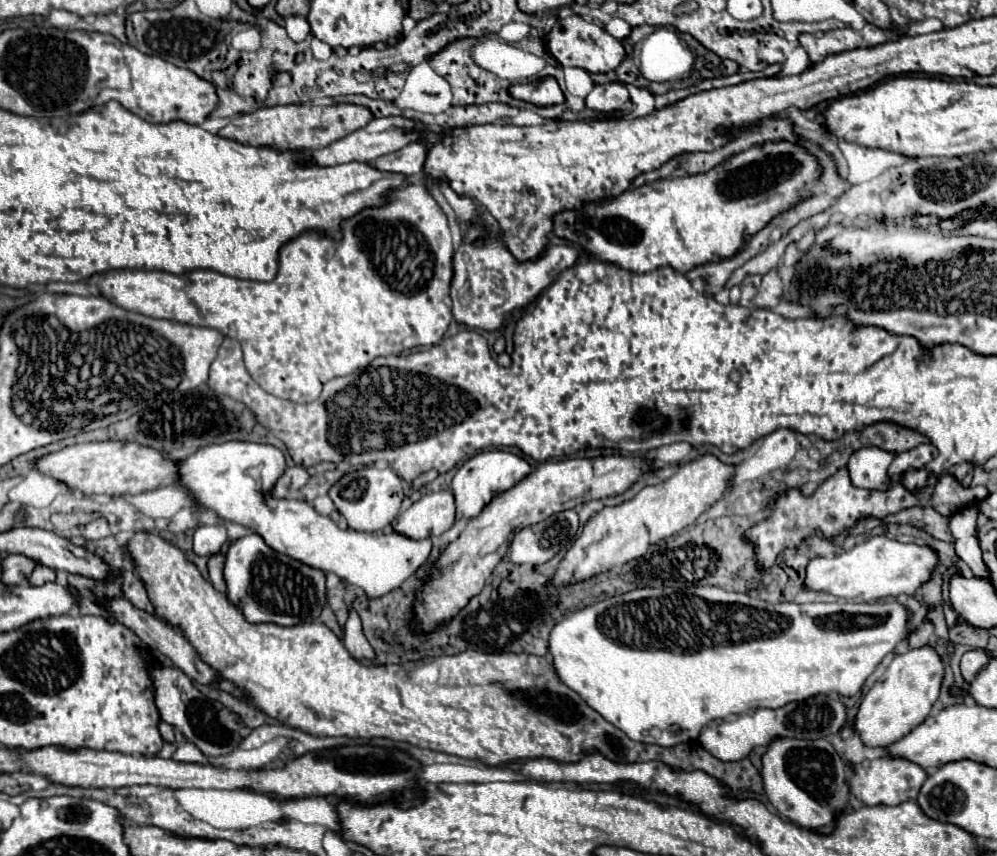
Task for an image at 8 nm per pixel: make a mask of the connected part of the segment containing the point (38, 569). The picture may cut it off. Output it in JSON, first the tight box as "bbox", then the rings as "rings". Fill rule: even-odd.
{"bbox":[29,565,57,586],"rings":[[[37,565],[29,577],[32,586],[41,586],[46,582],[53,582],[57,577],[57,571],[46,568],[43,565]]]}

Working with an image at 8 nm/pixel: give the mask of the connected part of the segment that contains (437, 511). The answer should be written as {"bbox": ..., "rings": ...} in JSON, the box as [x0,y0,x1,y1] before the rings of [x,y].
{"bbox":[393,489,455,539],"rings":[[[443,489],[437,493],[427,493],[415,501],[405,513],[399,515],[399,521],[393,525],[393,531],[409,539],[427,539],[439,537],[455,523],[455,499],[451,491]]]}

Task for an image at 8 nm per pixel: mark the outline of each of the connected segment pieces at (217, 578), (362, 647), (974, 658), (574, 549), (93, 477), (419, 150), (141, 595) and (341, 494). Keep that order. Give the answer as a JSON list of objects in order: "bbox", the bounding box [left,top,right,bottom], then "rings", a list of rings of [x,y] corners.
[{"bbox":[207,553,225,591],"rings":[[[215,553],[209,557],[207,567],[209,567],[209,581],[213,583],[213,587],[217,591],[225,591],[225,577],[223,577],[223,565],[225,565],[225,555],[223,553]]]},{"bbox":[343,609,375,659],"rings":[[[349,609],[349,619],[345,623],[345,639],[343,639],[347,651],[355,657],[355,659],[373,659],[375,651],[371,649],[369,641],[365,639],[363,631],[361,631],[361,619],[355,613],[355,609]]]},{"bbox":[961,651,981,681],"rings":[[[967,651],[967,658],[961,662],[961,673],[965,681],[969,681],[969,675],[977,675],[981,671],[981,651]]]},{"bbox":[553,455,735,583],"rings":[[[703,455],[689,463],[683,463],[679,471],[653,487],[641,489],[631,501],[617,507],[605,507],[595,517],[591,517],[581,533],[581,537],[571,545],[565,559],[553,575],[553,583],[573,583],[589,579],[591,575],[619,567],[631,559],[639,559],[649,545],[659,539],[667,539],[673,533],[695,523],[695,519],[705,513],[715,501],[719,501],[729,489],[731,477],[735,473],[733,465],[719,461],[715,455]]]},{"bbox":[35,443,175,495],"rings":[[[77,443],[39,457],[35,461],[35,467],[47,477],[57,479],[71,489],[79,489],[83,495],[137,495],[155,487],[175,483],[175,463],[163,457],[161,451],[139,447],[139,443]]]},{"bbox":[369,141,427,177],"rings":[[[415,141],[415,143],[409,143],[407,147],[401,147],[399,151],[393,151],[391,155],[373,159],[369,165],[379,171],[401,173],[405,177],[419,177],[419,173],[423,171],[425,157],[427,157],[427,145],[421,141]]]},{"bbox":[121,569,153,613],"rings":[[[125,569],[121,573],[121,579],[123,579],[123,585],[121,585],[123,597],[129,599],[135,607],[139,607],[139,609],[143,609],[147,613],[153,613],[153,607],[151,607],[151,603],[147,599],[147,591],[145,591],[143,583],[139,583],[135,571],[133,569]]]},{"bbox":[329,467,405,533],"rings":[[[365,467],[359,471],[347,473],[331,487],[329,495],[331,495],[337,511],[347,519],[349,527],[353,531],[365,531],[365,533],[373,533],[373,531],[379,531],[387,525],[391,525],[391,521],[399,515],[401,501],[405,497],[401,479],[389,467],[387,469]]]}]

